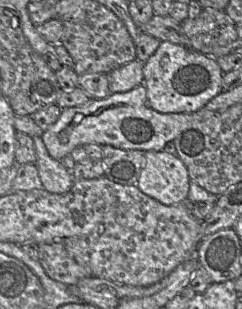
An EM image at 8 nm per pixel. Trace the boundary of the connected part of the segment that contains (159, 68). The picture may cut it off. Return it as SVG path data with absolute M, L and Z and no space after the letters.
M161 41L157 50L148 58L148 60L143 64L143 84L147 89L147 99L148 105L160 113L193 113L204 107L213 97L217 96L222 91L222 77L223 72L219 67L215 58L195 51L191 48L184 47L180 44L174 44L169 41Z

